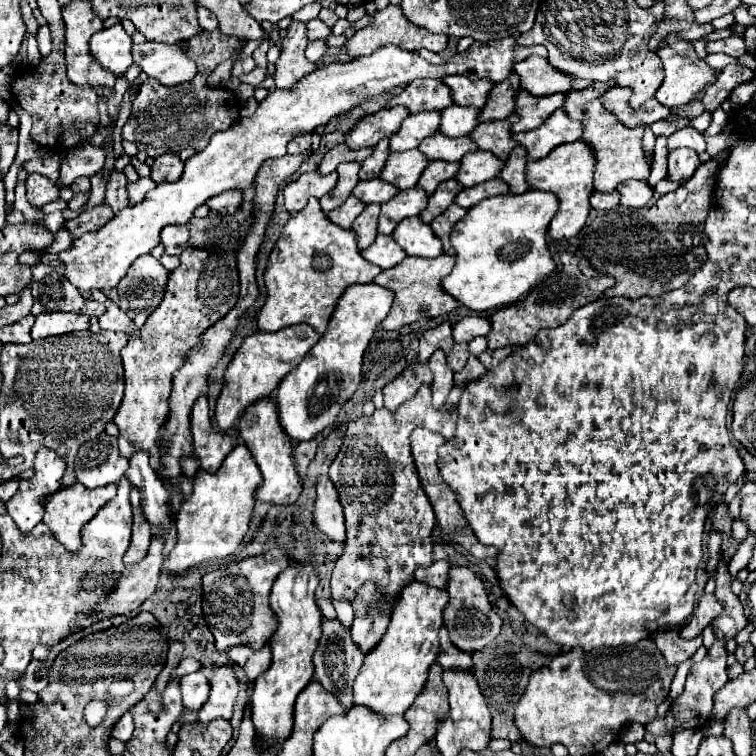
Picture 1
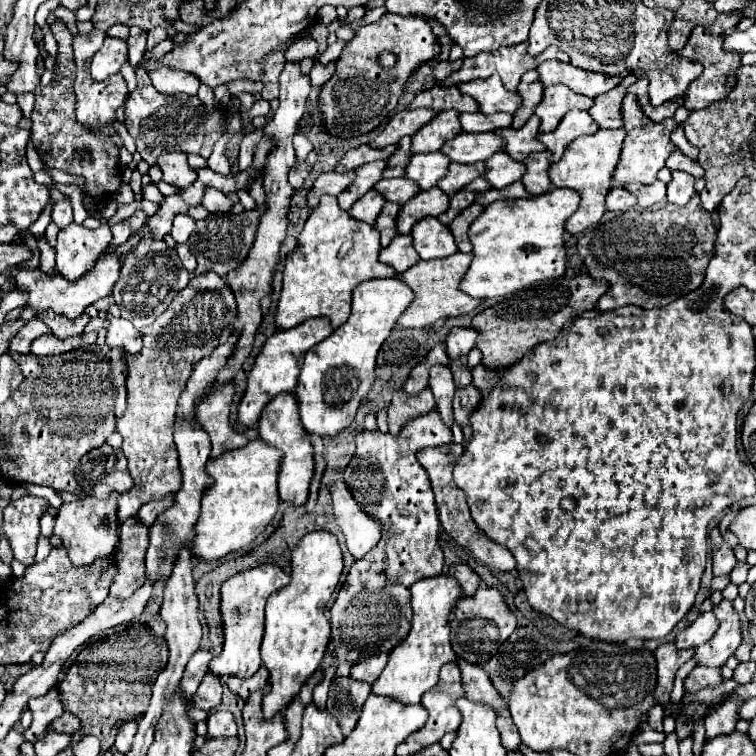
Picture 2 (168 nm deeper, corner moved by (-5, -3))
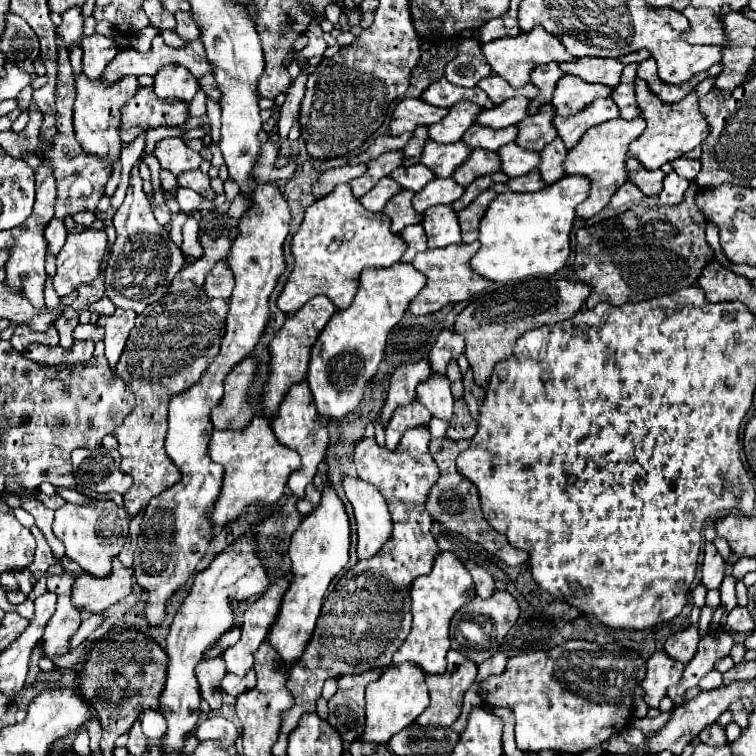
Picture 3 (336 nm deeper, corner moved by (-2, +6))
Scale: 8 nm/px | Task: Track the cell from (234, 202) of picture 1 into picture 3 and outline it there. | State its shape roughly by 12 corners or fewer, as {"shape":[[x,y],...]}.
{"shape":[[201,170],[181,174],[179,186],[203,194],[215,200],[209,176]]}

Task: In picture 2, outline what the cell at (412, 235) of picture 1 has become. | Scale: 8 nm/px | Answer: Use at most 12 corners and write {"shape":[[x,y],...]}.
{"shape":[[436,217],[418,221],[410,235],[422,259],[458,251],[454,235]]}

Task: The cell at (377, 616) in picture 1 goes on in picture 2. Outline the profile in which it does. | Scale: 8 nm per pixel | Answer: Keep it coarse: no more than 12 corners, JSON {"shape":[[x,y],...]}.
{"shape":[[388,653],[362,659],[350,677],[372,685],[388,661]]}

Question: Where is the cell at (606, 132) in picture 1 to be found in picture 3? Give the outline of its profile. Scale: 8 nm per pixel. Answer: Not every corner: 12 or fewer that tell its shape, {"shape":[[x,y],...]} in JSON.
{"shape":[[635,80],[647,128],[629,156],[657,170],[707,138],[695,94],[663,106]]}

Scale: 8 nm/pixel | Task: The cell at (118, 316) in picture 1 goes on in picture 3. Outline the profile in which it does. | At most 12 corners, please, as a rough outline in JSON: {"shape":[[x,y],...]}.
{"shape":[[117,308],[99,316],[105,328],[105,356],[111,368],[119,361],[129,332],[133,310]]}

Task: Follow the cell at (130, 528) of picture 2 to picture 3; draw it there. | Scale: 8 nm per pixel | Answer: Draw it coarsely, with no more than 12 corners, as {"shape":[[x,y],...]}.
{"shape":[[119,558],[107,576],[83,574],[73,584],[73,604],[103,612],[127,598],[133,568]]}

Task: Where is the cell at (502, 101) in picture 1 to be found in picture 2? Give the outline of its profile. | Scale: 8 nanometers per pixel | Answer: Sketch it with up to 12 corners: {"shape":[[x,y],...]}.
{"shape":[[526,71],[518,85],[522,105],[512,127],[522,127],[542,101],[538,73]]}

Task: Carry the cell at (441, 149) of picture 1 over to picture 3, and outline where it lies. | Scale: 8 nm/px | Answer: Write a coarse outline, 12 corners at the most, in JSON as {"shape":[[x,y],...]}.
{"shape":[[473,124],[463,142],[471,150],[499,150],[513,142],[515,126],[483,128]]}

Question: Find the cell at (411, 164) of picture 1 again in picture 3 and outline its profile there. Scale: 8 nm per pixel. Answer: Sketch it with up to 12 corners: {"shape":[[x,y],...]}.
{"shape":[[425,142],[421,164],[449,178],[471,154],[463,142]]}

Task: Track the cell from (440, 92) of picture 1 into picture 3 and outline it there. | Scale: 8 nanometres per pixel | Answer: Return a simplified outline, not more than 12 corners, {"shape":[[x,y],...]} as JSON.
{"shape":[[445,78],[433,82],[421,100],[451,108],[469,100],[481,108],[493,102],[479,88],[461,88]]}

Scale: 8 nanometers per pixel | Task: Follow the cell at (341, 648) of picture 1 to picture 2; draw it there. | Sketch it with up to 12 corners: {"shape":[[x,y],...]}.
{"shape":[[342,677],[330,685],[328,711],[344,735],[356,727],[370,685]]}

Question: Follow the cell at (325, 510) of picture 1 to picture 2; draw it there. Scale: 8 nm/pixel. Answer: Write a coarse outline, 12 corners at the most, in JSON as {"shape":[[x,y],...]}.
{"shape":[[344,481],[334,483],[336,523],[360,559],[378,543],[382,527],[358,507]]}

